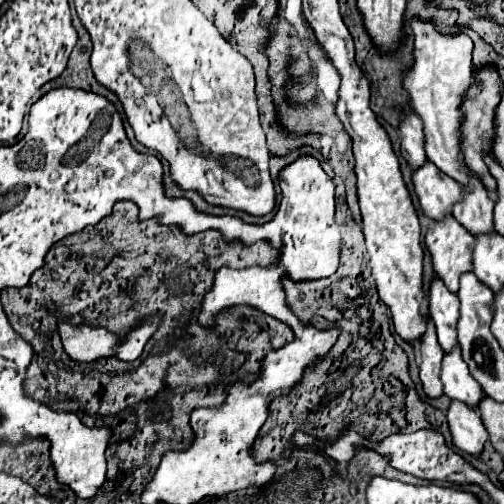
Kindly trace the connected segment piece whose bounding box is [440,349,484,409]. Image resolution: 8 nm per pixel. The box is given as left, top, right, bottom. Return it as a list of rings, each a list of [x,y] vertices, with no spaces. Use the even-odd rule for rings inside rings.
[[[460,349],[444,355],[440,379],[444,383],[444,393],[452,401],[462,401],[468,407],[476,409],[484,399],[484,391],[478,387],[476,379],[470,375],[464,359],[460,357]]]

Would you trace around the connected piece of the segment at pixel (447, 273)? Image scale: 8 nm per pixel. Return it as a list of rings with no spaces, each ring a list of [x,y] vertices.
[[[448,215],[444,221],[434,221],[432,229],[426,233],[426,247],[432,255],[434,271],[444,285],[458,293],[460,275],[472,271],[470,267],[470,247],[474,237]]]

